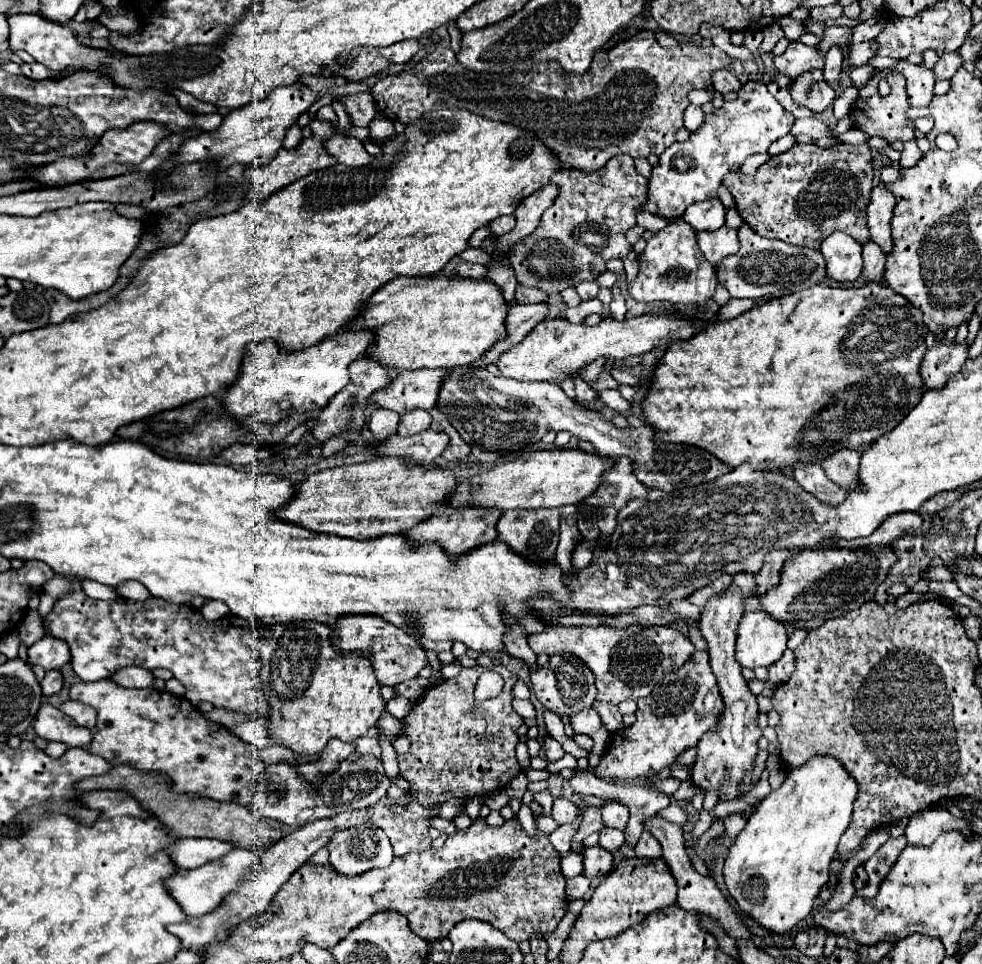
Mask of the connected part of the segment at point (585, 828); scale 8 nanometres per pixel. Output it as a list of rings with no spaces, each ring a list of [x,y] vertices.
[[[586,806],[584,812],[580,814],[580,828],[574,836],[574,842],[578,844],[582,838],[586,838],[588,834],[592,832],[598,832],[602,830],[604,822],[602,822],[602,814],[600,814],[600,808],[598,806]]]

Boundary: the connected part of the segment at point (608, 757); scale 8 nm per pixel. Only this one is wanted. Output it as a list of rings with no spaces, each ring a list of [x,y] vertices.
[[[696,650],[684,666],[664,676],[648,696],[638,700],[638,720],[626,730],[622,728],[610,736],[606,754],[600,758],[600,764],[590,770],[600,778],[616,782],[648,780],[660,770],[672,766],[676,756],[686,748],[696,746],[702,734],[716,726],[716,716],[722,708],[724,704],[708,662],[708,652]]]

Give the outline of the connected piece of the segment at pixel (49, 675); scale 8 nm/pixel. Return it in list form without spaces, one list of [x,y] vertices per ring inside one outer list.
[[[52,670],[52,672],[46,672],[44,680],[40,682],[42,686],[42,694],[44,696],[52,696],[52,694],[58,694],[64,686],[64,676],[60,670]]]

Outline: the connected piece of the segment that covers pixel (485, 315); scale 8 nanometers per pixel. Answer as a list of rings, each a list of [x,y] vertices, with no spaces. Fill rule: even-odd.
[[[396,278],[380,288],[362,314],[348,324],[352,330],[376,330],[376,342],[366,350],[388,368],[454,368],[480,360],[496,340],[504,340],[504,318],[510,304],[504,304],[500,288],[490,280],[468,278]]]

